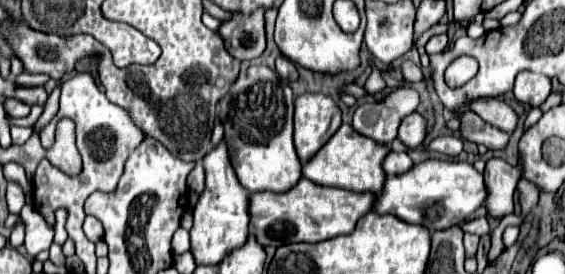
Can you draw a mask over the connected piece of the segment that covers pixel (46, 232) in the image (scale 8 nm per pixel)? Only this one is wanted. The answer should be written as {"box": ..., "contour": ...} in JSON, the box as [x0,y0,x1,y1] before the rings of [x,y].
{"box":[21,205,53,257],"contour":[[[25,205],[21,209],[21,221],[27,225],[25,235],[25,249],[31,257],[41,253],[43,249],[49,249],[53,243],[53,229],[45,223],[45,219],[33,209],[33,205]]]}

